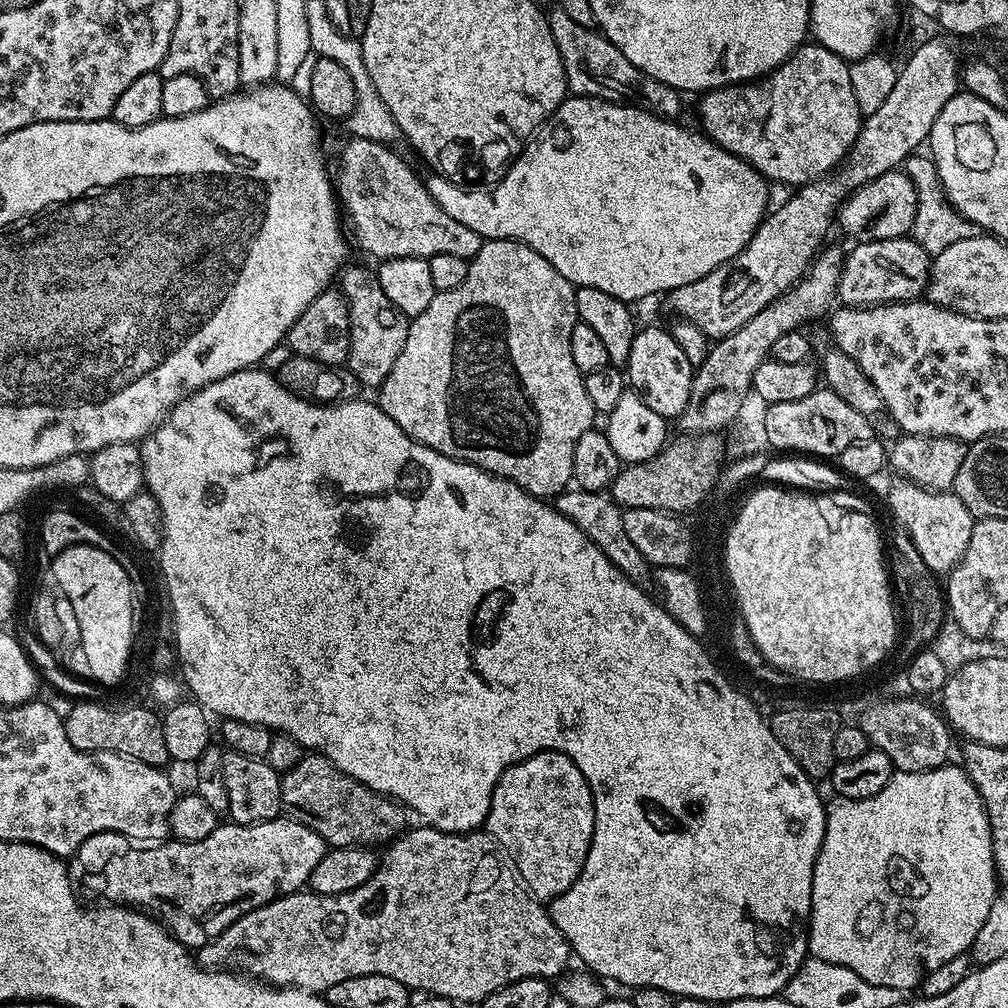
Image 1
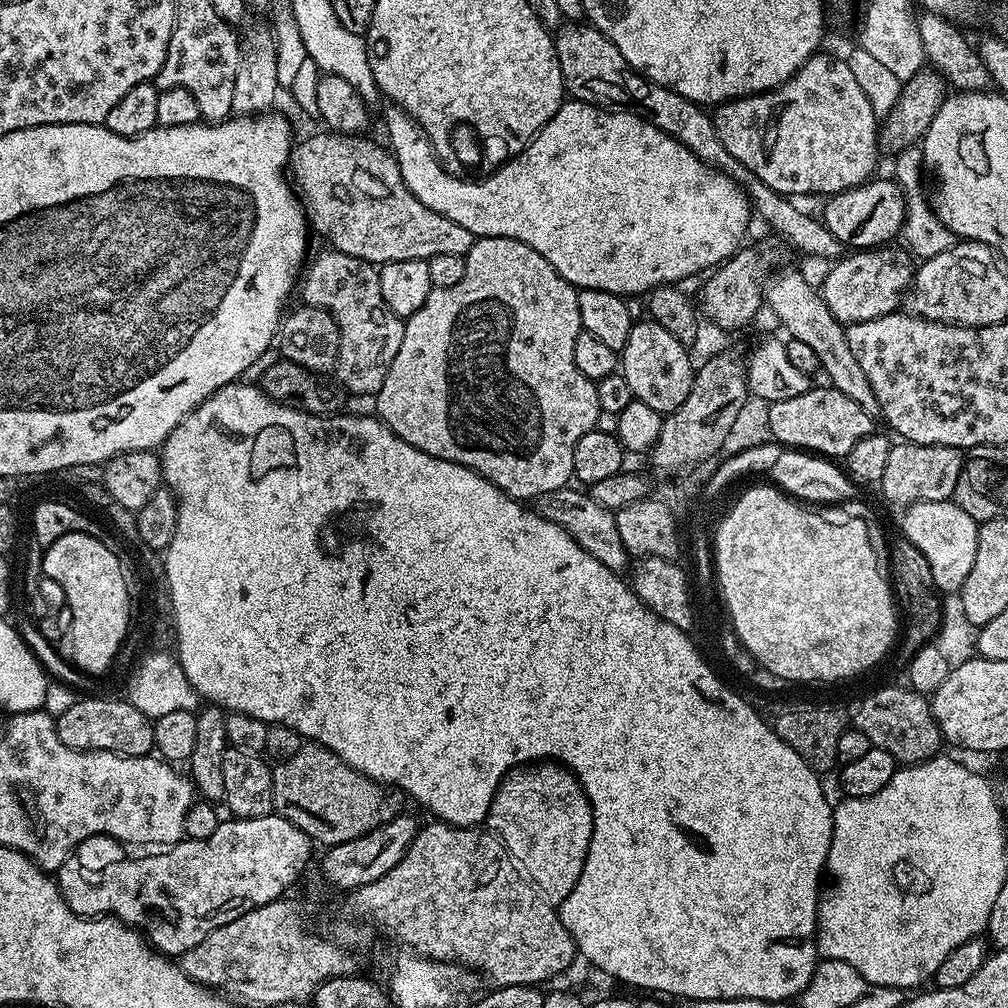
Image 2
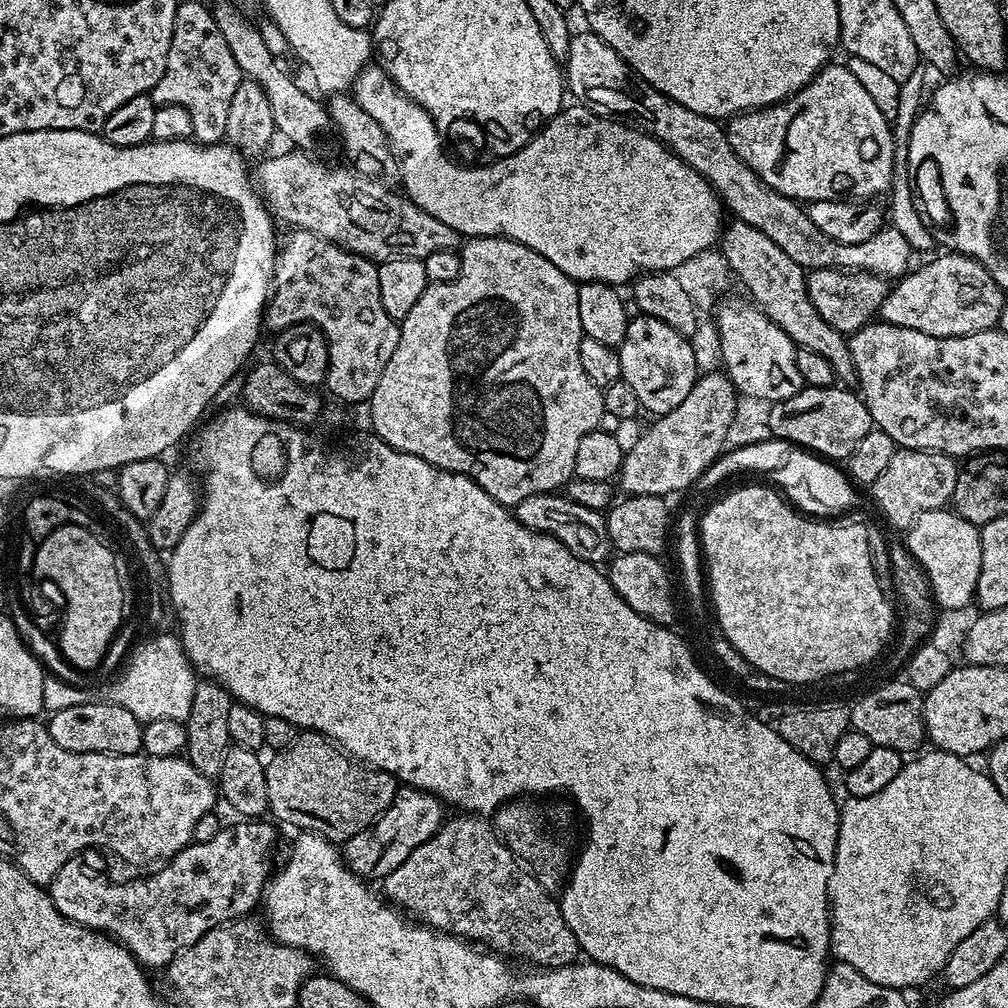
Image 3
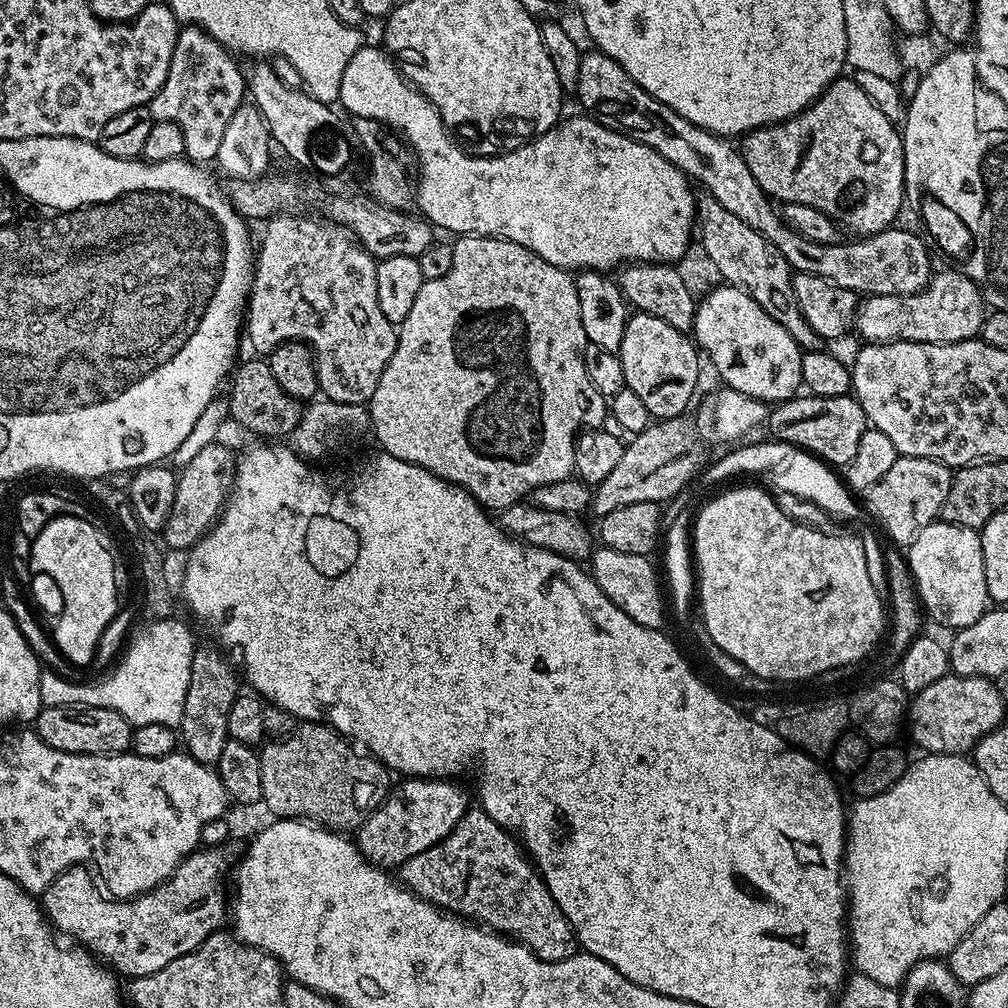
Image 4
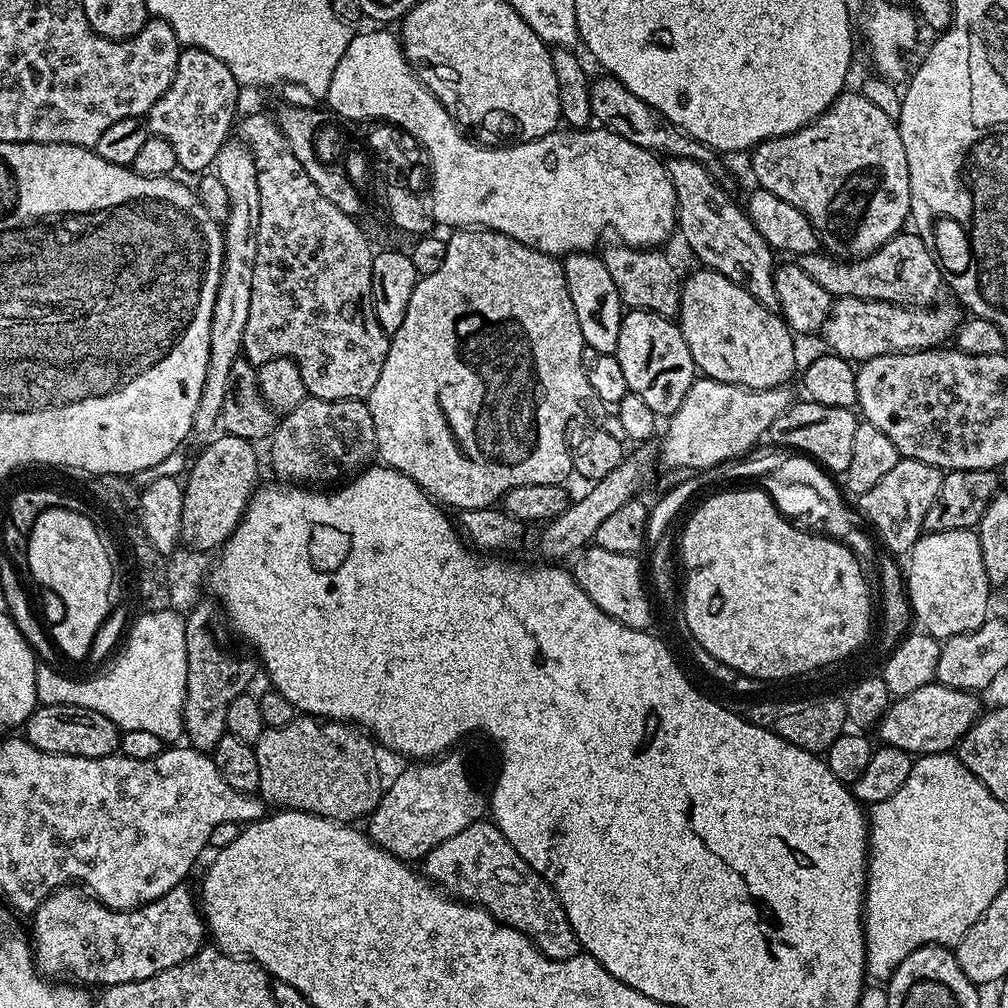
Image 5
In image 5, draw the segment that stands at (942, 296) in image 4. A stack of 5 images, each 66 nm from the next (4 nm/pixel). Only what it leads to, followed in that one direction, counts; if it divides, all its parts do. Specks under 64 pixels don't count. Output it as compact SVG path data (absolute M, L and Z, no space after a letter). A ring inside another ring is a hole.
M841 296L833 303L822 337L835 355L853 362L878 358L887 352L924 352L928 348L941 347L947 341L944 339L955 333L962 320L961 309L955 303L939 304L905 306L885 300Z

